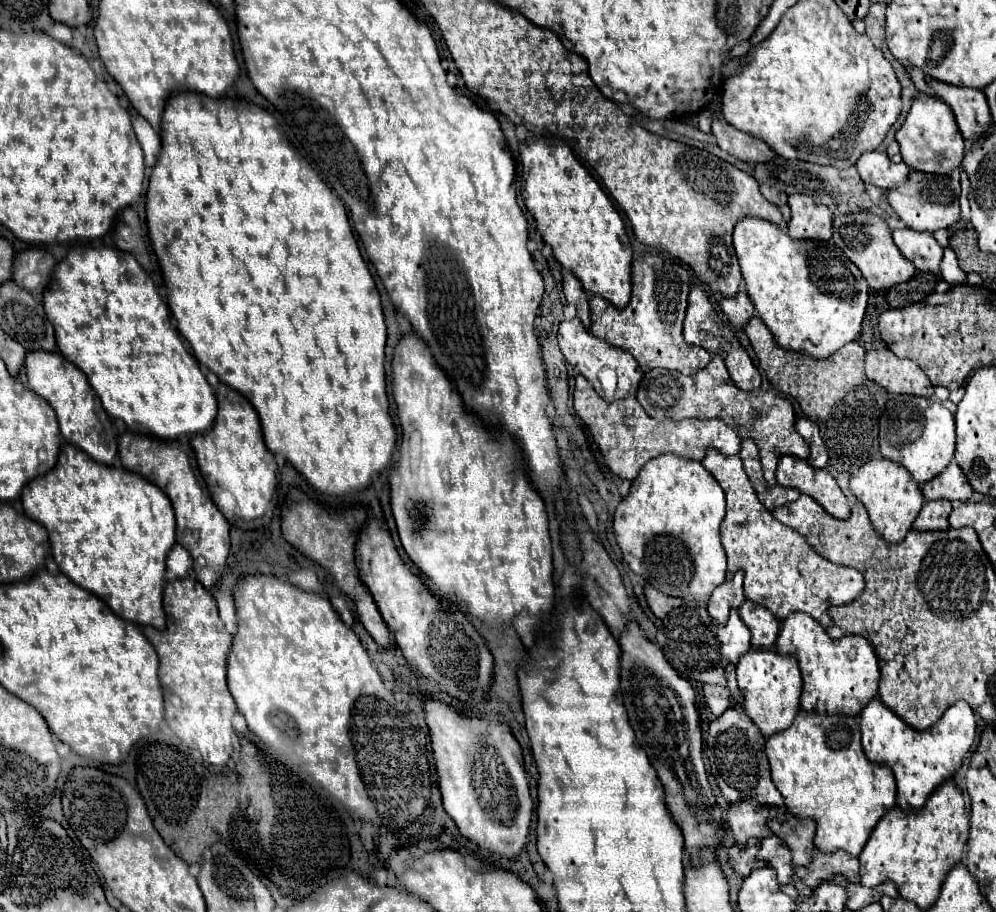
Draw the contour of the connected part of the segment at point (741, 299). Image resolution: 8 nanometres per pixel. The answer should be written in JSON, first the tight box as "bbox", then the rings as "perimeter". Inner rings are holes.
{"bbox":[721,291,755,325],"perimeter":[[[739,291],[739,293],[733,295],[733,297],[721,299],[721,311],[727,315],[727,319],[729,319],[733,325],[745,325],[745,323],[755,315],[753,303],[751,303],[749,295],[743,293],[743,291]]]}

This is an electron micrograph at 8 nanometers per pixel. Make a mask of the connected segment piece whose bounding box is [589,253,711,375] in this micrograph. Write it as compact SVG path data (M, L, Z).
M643 253L631 265L631 285L631 301L625 309L617 309L603 297L591 297L591 333L607 343L613 343L615 347L629 351L643 371L663 367L691 375L703 369L711 361L709 351L687 345L681 333L691 287L689 271L671 257Z

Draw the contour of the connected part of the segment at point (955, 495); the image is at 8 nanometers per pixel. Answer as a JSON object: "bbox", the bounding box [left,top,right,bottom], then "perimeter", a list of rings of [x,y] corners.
{"bbox":[921,461,973,501],"perimeter":[[[951,461],[949,467],[943,473],[939,473],[937,477],[933,477],[931,481],[927,481],[921,487],[921,491],[927,501],[933,501],[933,499],[967,501],[973,493],[965,473],[957,467],[957,461]]]}

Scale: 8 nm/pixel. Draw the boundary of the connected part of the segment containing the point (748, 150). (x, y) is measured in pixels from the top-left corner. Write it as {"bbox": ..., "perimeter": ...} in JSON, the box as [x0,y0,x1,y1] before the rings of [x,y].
{"bbox":[711,115,775,163],"perimeter":[[[717,115],[711,117],[711,133],[715,135],[717,145],[723,151],[735,155],[737,159],[765,163],[767,159],[775,157],[775,153],[767,147],[767,143],[763,143],[761,139],[757,139],[749,133],[735,129],[733,125],[729,125],[725,119],[721,119]]]}

